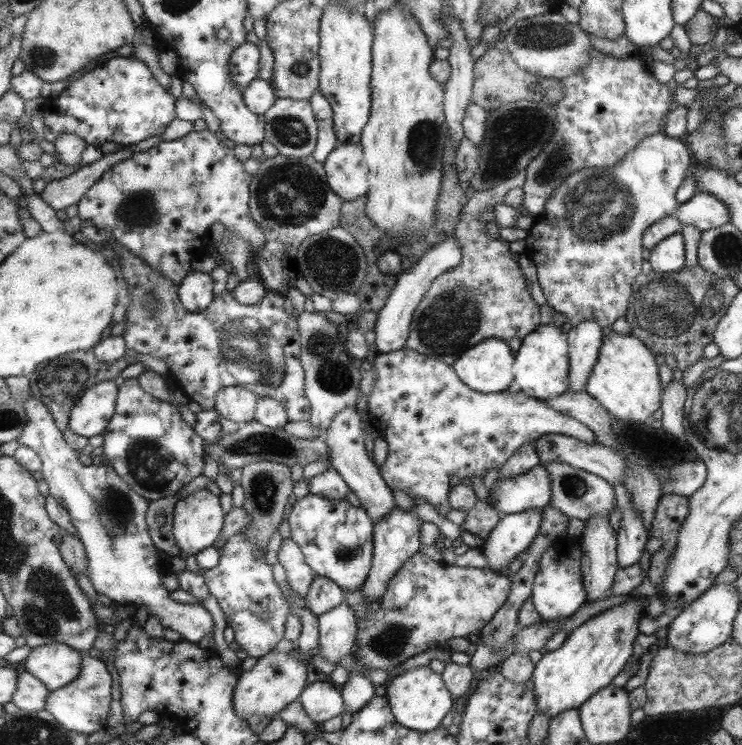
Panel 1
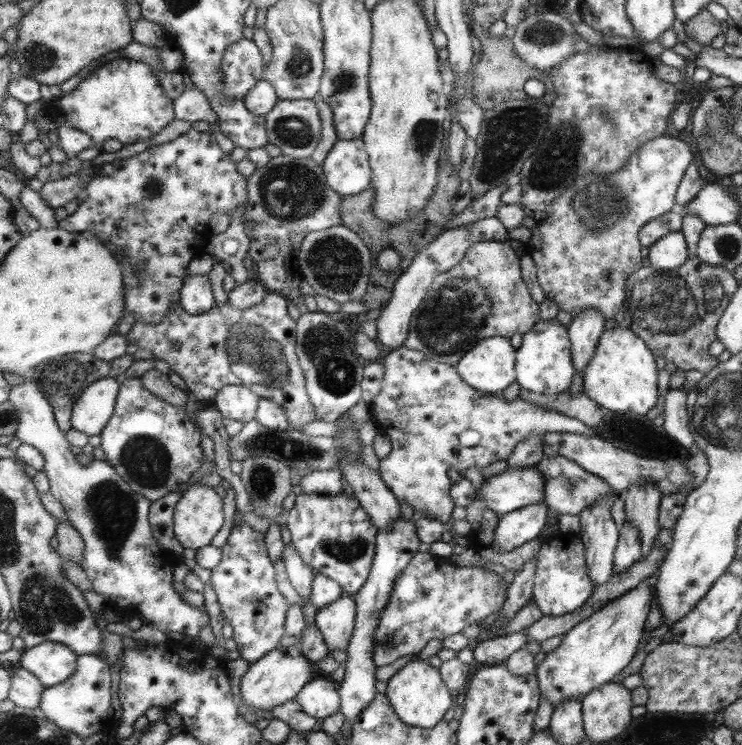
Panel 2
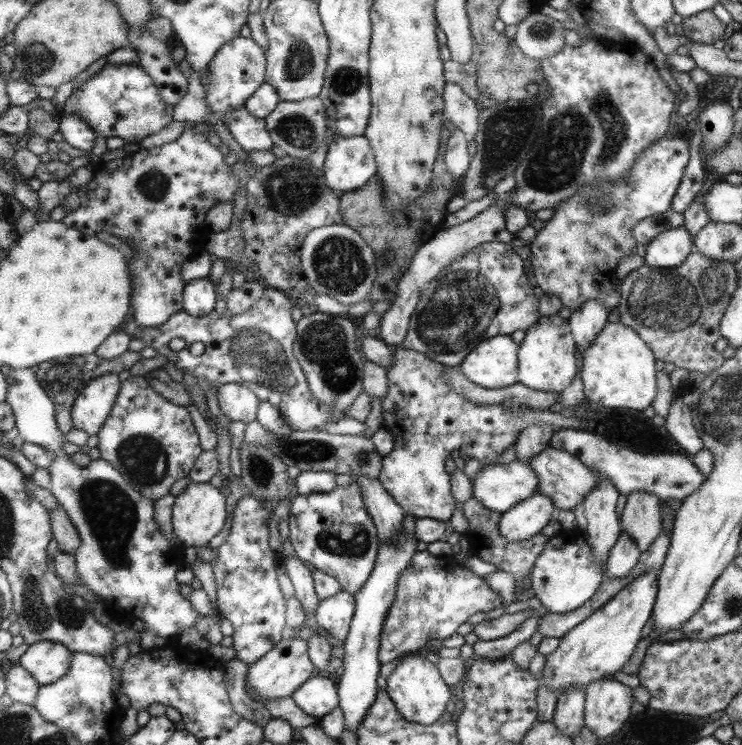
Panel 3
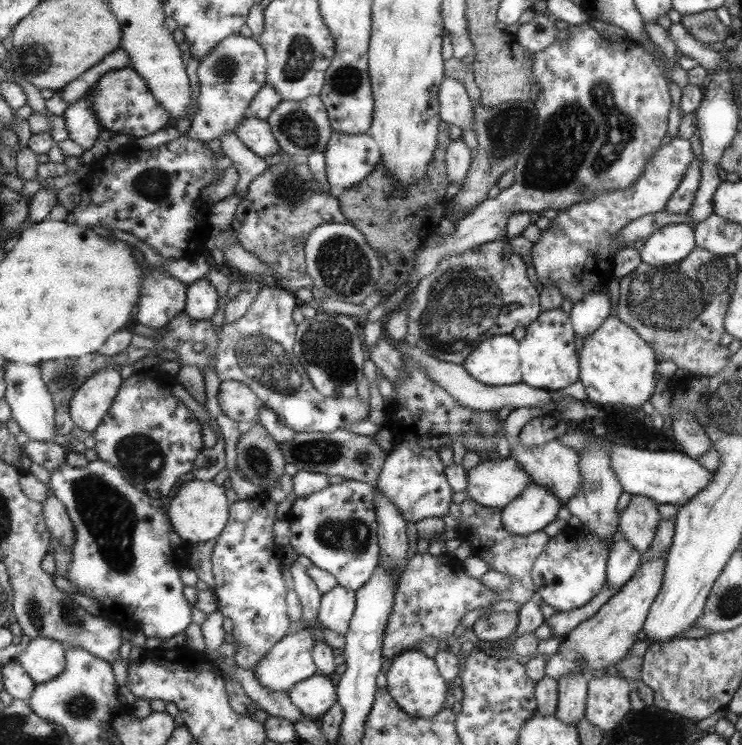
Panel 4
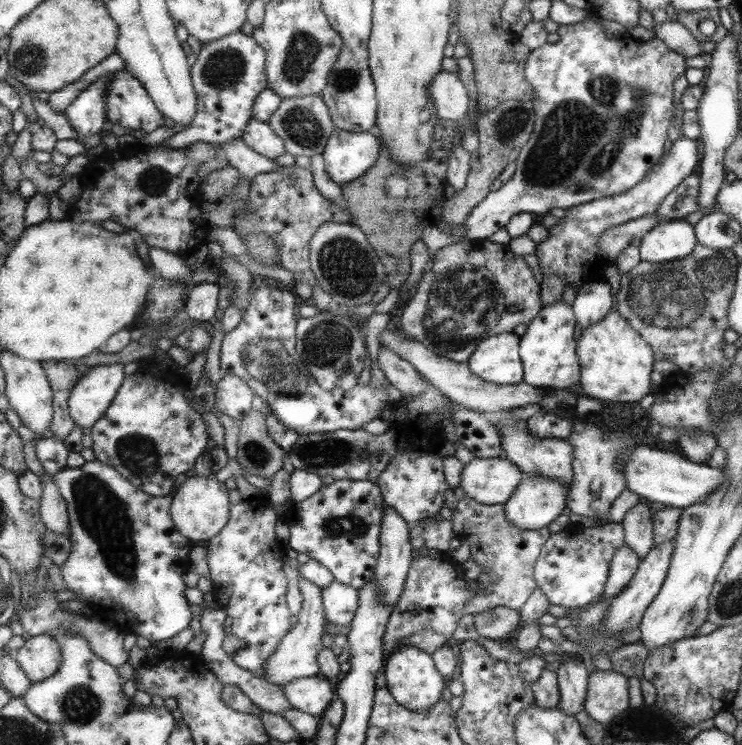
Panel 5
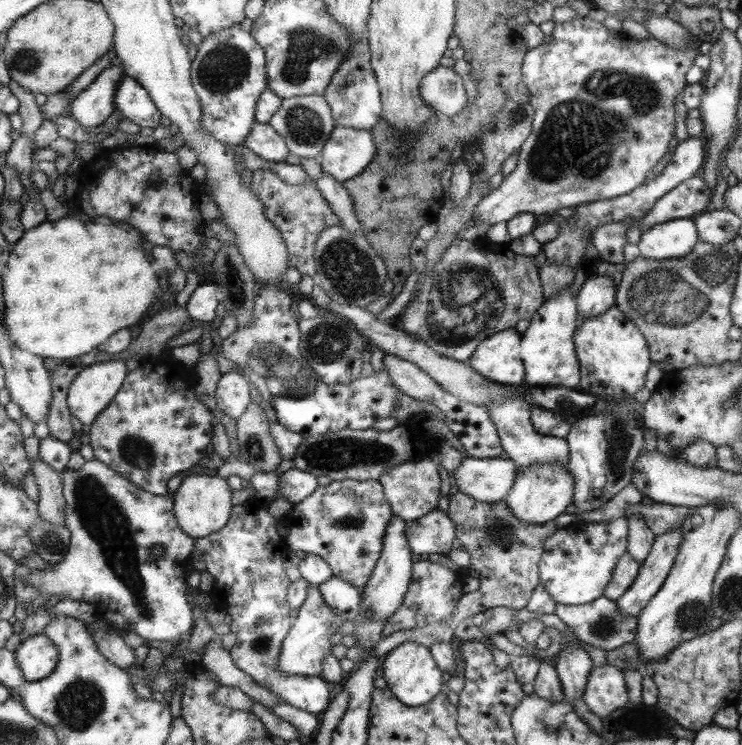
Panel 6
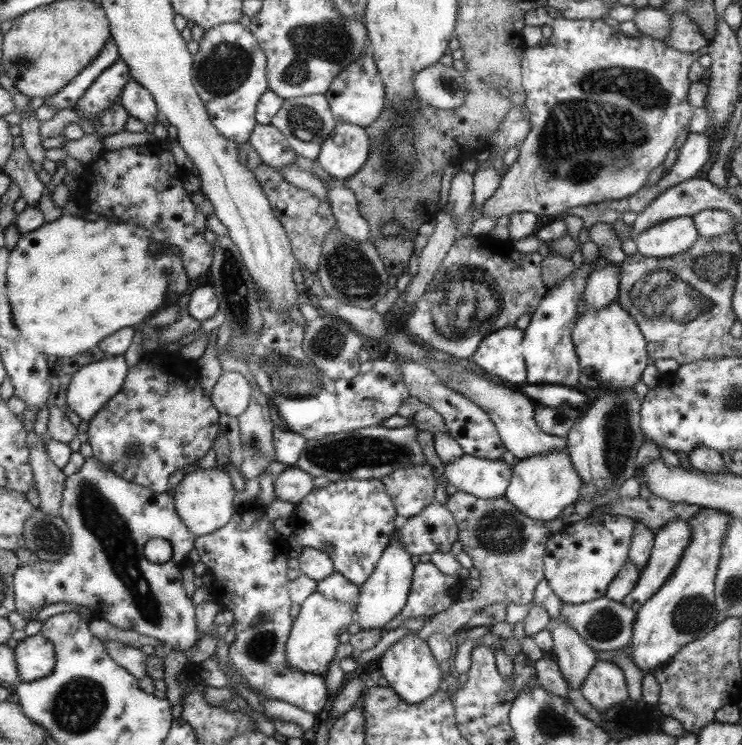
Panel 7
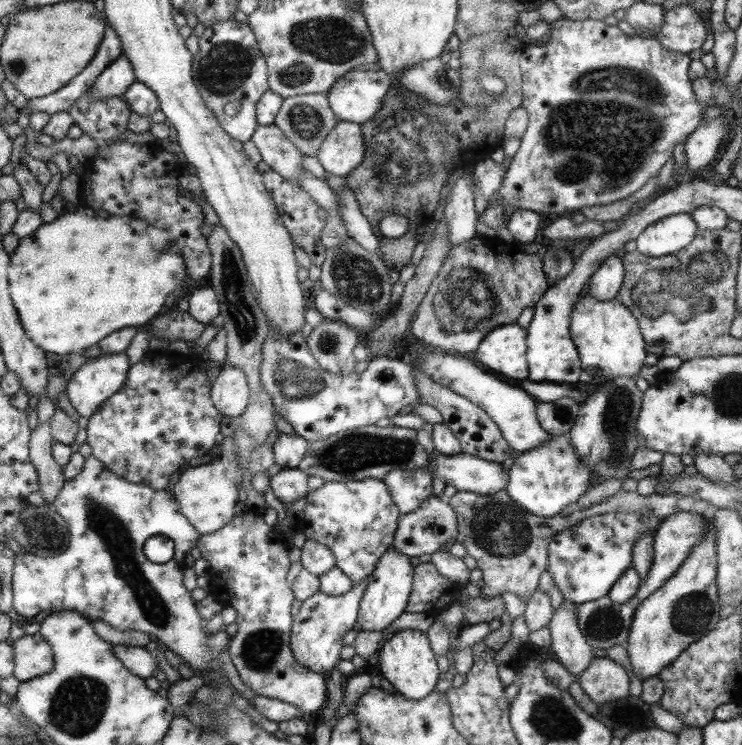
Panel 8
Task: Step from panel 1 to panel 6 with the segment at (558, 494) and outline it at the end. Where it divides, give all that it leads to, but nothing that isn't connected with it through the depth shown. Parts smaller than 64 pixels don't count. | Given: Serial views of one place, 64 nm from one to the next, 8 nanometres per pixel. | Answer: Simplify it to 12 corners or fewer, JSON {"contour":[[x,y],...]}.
{"contour":[[522,398],[486,408],[518,468],[569,463],[566,440],[534,430]]}

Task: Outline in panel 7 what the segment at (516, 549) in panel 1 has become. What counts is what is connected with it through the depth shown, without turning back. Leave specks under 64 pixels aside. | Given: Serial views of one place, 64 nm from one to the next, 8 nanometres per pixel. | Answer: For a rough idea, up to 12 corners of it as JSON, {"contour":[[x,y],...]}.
{"contour":[[568,448],[520,460],[505,498],[556,520],[582,480]]}

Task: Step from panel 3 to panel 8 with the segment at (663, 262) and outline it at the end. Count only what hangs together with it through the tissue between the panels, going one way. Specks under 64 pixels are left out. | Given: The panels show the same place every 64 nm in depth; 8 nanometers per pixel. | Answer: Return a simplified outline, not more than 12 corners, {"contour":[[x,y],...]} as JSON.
{"contour":[[690,214],[664,217],[640,234],[637,252],[674,255],[692,244]]}

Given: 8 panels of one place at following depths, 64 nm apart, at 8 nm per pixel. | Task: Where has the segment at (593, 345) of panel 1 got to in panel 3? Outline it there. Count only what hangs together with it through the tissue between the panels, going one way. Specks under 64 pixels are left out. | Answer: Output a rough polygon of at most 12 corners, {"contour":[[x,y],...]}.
{"contour":[[587,300],[568,321],[580,356],[602,332],[609,313]]}

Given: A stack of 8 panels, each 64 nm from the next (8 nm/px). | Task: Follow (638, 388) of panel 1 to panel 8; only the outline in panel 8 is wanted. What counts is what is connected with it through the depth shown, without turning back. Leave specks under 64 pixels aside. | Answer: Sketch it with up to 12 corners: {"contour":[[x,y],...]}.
{"contour":[[584,293],[571,319],[580,382],[644,366],[644,331],[618,298]]}

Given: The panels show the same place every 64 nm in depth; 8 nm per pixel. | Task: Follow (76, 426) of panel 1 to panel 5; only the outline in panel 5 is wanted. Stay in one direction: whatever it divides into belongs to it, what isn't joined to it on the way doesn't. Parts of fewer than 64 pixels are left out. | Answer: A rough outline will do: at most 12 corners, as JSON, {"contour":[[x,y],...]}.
{"contour":[[124,365],[91,368],[72,389],[69,413],[92,428],[123,386]]}

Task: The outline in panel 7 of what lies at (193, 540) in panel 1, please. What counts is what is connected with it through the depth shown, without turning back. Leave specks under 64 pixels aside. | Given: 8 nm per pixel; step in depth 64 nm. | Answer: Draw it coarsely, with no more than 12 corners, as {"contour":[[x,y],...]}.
{"contour":[[228,469],[190,470],[171,491],[194,536],[234,514]]}

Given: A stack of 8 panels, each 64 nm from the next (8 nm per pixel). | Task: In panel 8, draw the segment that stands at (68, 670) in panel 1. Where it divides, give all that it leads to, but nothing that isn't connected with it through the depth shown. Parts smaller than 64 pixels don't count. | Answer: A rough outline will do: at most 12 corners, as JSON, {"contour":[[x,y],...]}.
{"contour":[[39,632],[14,645],[21,683],[53,671],[53,648]]}

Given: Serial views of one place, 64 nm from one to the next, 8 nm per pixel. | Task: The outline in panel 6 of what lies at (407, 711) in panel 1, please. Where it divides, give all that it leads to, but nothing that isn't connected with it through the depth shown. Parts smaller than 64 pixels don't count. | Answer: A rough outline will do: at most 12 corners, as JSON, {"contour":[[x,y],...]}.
{"contour":[[413,640],[385,656],[392,693],[424,707],[444,676],[431,649]]}

